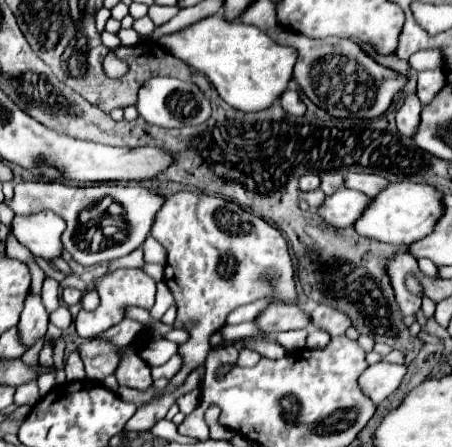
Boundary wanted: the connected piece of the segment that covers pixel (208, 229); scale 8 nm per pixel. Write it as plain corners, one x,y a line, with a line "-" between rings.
179,191
179,193
171,195
165,201
165,205
159,209
153,229
151,229
151,235
167,251
163,281
171,289
171,293
177,301
177,309
179,309
173,327
189,333
187,343
177,347
177,355
183,359
183,365
175,373
175,377
169,381
169,385
163,389
167,393
181,387
181,383
185,383
187,375
205,363
207,353
211,351
209,344
211,335
225,325
225,319
233,309
237,309
245,303
257,301
261,297
277,297
277,301
297,301
293,267
291,267
291,257
287,251
285,237
281,235
279,229
269,225
265,219
243,211
233,201
227,201
227,199
215,197
215,195
207,195
201,191

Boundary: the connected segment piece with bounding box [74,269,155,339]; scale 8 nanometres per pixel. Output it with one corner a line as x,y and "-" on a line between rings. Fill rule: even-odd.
115,269
105,275
95,277
93,283
100,297
99,307
93,311
81,309
74,319
77,333
85,339
93,339
105,329
117,325
123,319
127,305
139,305
143,309
151,309
155,303
155,279
149,277
143,269

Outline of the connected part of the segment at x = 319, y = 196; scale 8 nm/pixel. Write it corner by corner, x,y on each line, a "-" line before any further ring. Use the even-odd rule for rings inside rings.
321,189
307,191
307,193
303,193
303,199
309,203
309,207
317,209
317,207
321,207
321,201
325,201
325,193

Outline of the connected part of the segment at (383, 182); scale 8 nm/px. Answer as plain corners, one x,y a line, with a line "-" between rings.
349,175
345,179
345,187
357,189
357,191
369,195
369,197
375,197
387,185
389,185
389,181
385,177
381,177
381,175

